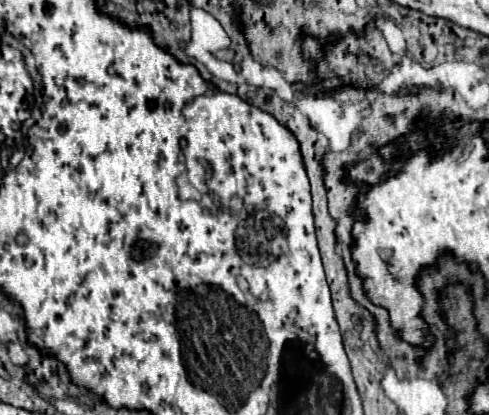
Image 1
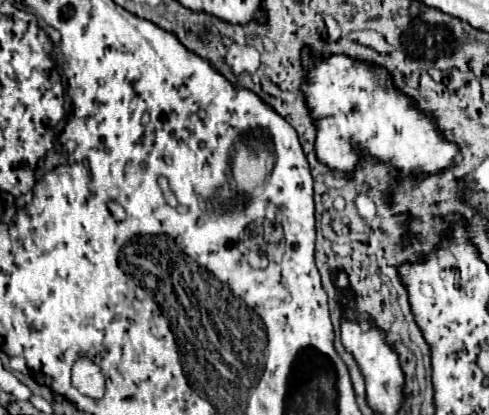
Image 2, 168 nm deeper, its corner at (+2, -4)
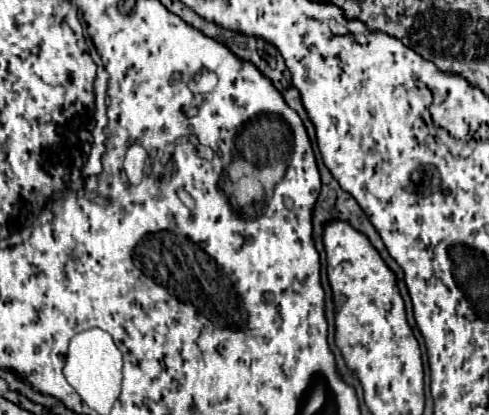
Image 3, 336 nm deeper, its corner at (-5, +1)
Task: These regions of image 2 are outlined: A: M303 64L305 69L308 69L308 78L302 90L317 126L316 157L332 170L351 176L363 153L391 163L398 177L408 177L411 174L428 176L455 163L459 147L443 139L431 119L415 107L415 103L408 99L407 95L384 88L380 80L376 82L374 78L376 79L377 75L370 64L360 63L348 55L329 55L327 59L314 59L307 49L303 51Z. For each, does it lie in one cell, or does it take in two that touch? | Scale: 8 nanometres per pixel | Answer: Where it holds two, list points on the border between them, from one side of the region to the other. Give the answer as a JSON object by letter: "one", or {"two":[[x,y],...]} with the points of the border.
{"A":"one"}

